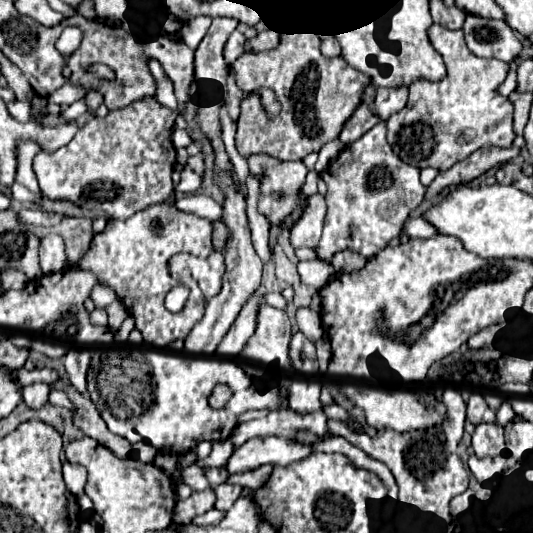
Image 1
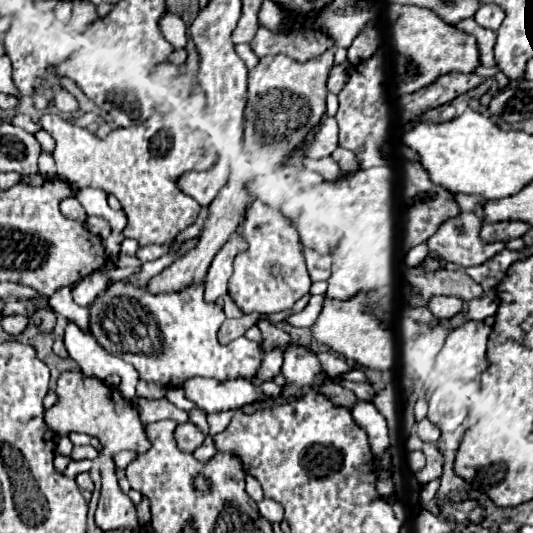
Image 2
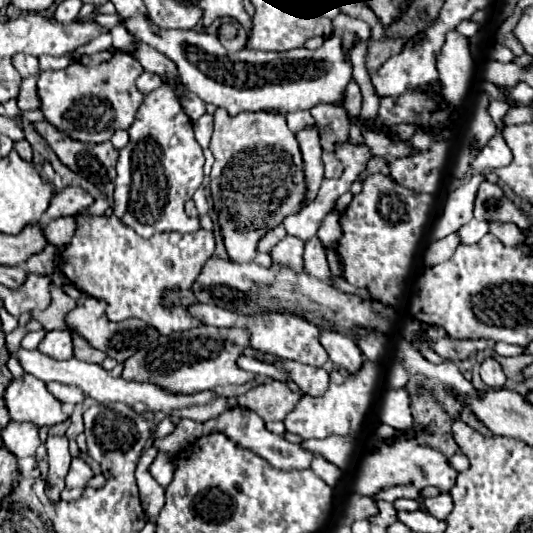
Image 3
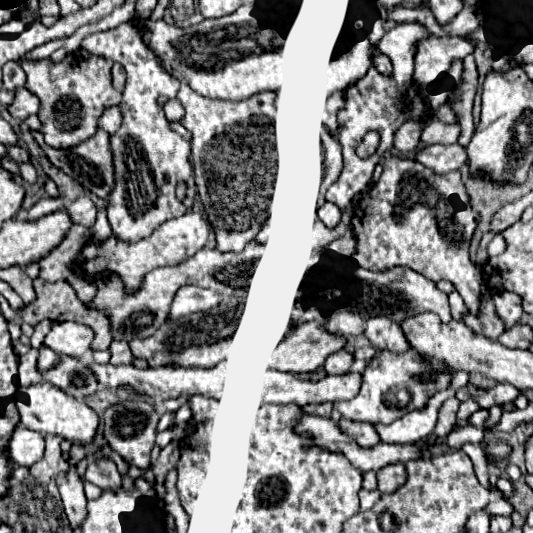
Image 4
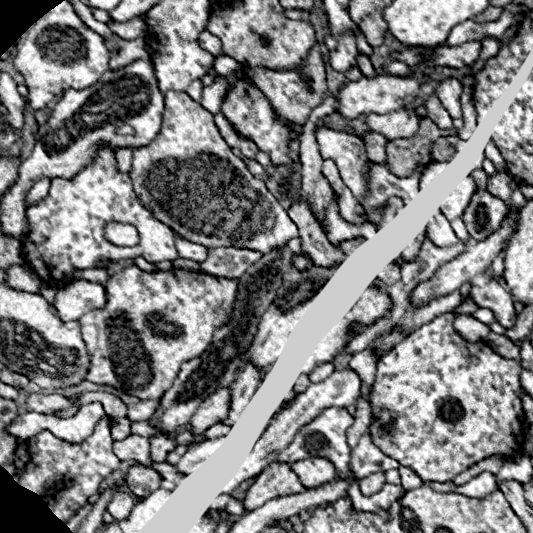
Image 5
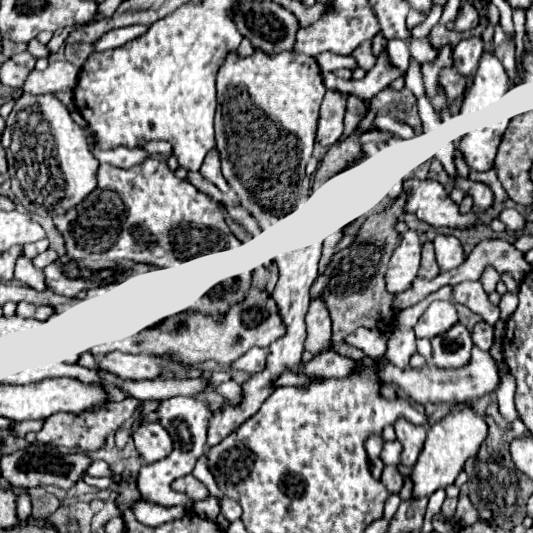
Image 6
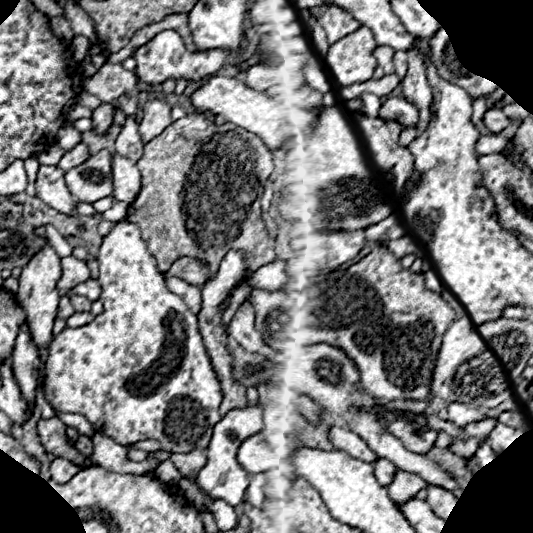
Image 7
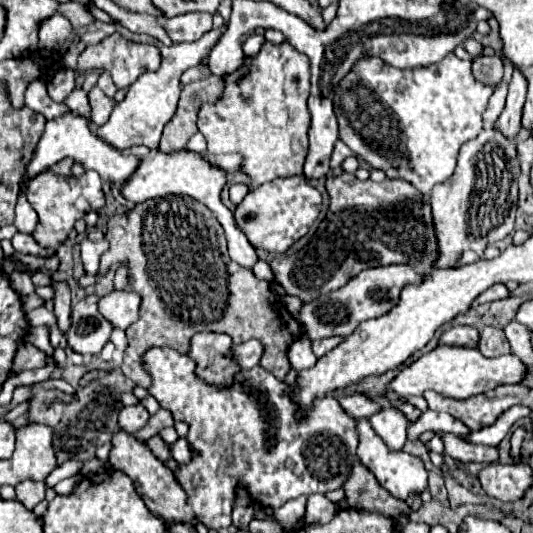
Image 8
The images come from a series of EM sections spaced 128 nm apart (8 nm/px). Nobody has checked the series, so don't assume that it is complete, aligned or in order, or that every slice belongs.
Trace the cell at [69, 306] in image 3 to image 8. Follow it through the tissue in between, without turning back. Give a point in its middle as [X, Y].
[195, 287]

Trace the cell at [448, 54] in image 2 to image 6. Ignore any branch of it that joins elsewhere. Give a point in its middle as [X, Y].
[467, 18]

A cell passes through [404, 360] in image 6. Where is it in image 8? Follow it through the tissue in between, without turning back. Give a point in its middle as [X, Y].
[247, 434]

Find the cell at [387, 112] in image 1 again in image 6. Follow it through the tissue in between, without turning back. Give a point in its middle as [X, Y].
[363, 54]

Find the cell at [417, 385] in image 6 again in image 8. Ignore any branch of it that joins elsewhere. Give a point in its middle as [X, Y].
[28, 358]

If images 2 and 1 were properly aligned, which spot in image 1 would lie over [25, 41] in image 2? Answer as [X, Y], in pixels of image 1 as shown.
[15, 137]

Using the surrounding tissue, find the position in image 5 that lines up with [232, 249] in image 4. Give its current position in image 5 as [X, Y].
[273, 234]

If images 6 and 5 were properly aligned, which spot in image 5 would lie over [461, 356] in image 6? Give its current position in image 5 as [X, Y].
[488, 211]

